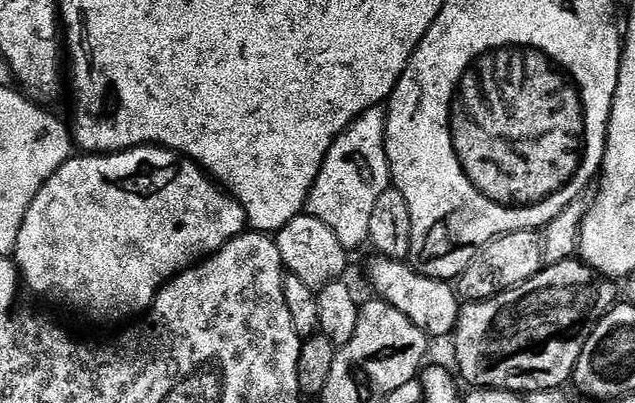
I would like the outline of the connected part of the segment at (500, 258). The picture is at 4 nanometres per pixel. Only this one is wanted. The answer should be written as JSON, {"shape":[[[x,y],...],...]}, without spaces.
{"shape":[[[529,229],[505,233],[504,236],[489,241],[472,259],[472,263],[468,263],[468,267],[464,267],[462,274],[456,278],[456,292],[459,298],[466,303],[492,299],[532,279],[546,265],[543,240],[541,232]]]}

